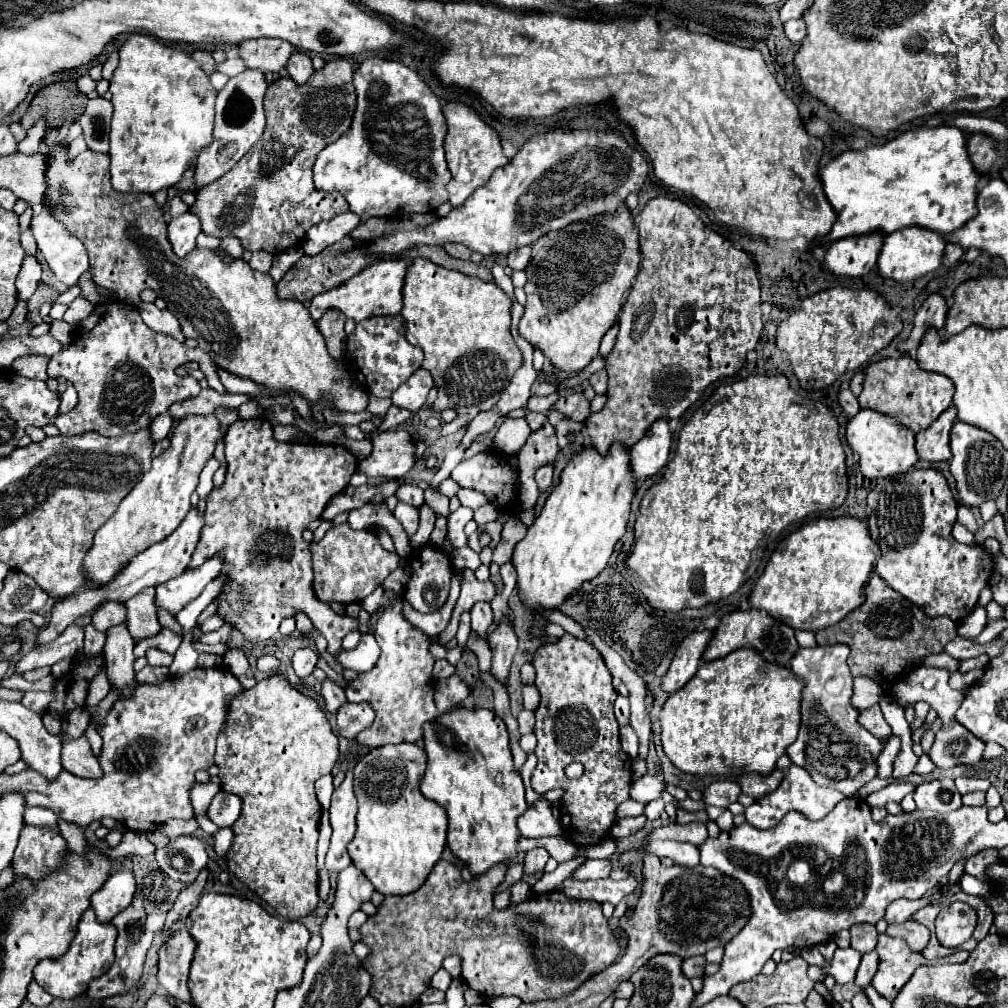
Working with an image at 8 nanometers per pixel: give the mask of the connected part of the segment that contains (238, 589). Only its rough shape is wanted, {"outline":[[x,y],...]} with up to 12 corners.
{"outline":[[226,433],[188,569],[222,555],[216,615],[250,643],[310,621],[338,655],[358,619],[316,599],[302,539],[358,459]]}

